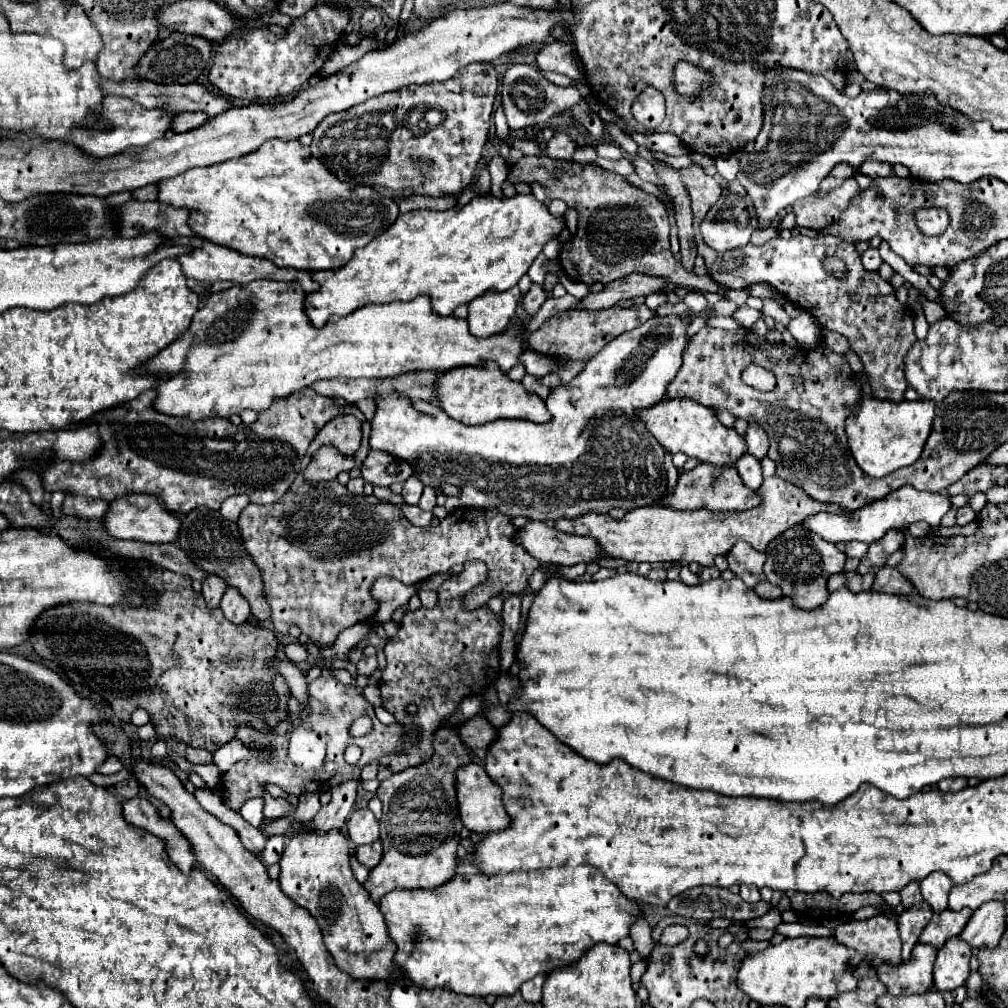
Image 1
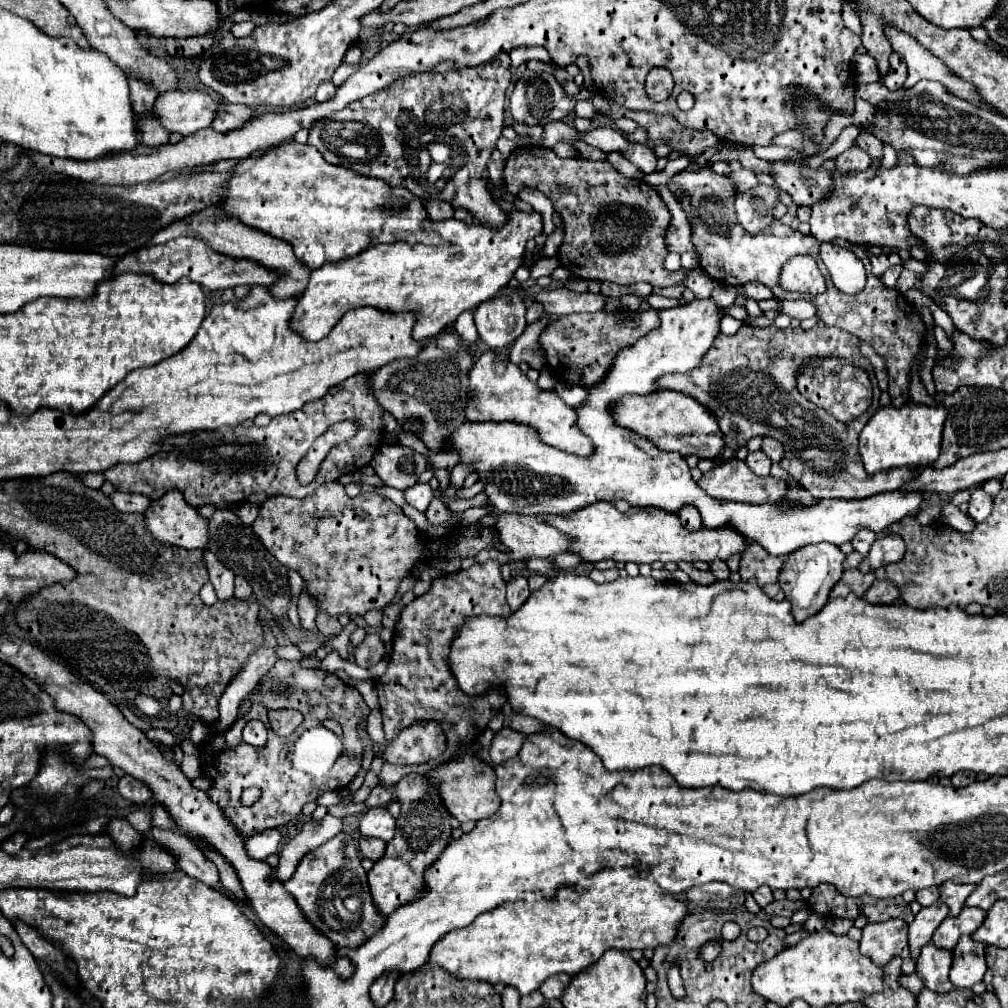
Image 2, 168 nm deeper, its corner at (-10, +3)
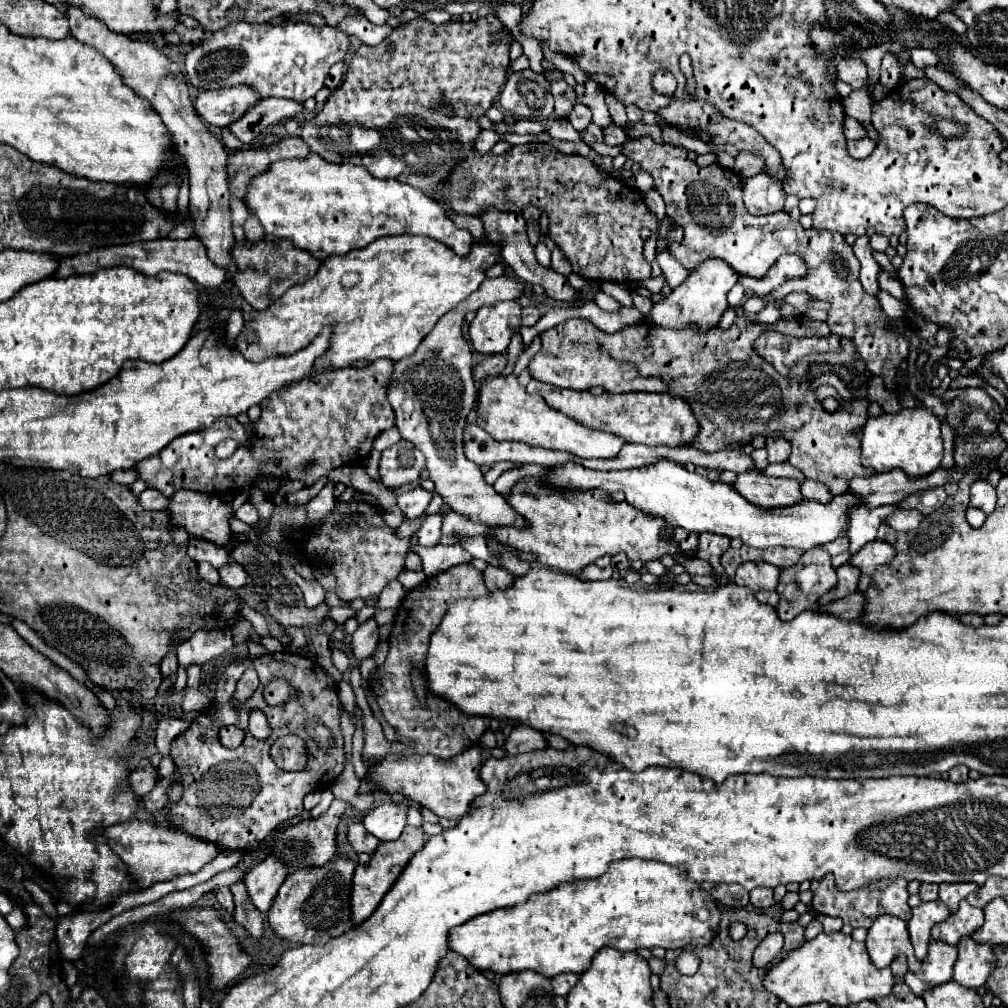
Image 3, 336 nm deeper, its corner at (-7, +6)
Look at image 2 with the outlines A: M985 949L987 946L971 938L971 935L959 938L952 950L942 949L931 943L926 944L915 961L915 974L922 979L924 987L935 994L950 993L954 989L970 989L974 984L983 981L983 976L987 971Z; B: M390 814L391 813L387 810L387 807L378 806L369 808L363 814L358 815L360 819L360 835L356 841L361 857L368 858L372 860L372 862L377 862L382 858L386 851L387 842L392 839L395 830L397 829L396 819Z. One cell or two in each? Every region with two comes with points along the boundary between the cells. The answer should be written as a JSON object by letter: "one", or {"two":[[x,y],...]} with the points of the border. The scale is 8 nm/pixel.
{"A":{"two":[[952,950],[948,978],[955,988]]},"B":{"two":[[359,836],[378,837],[386,842]]}}

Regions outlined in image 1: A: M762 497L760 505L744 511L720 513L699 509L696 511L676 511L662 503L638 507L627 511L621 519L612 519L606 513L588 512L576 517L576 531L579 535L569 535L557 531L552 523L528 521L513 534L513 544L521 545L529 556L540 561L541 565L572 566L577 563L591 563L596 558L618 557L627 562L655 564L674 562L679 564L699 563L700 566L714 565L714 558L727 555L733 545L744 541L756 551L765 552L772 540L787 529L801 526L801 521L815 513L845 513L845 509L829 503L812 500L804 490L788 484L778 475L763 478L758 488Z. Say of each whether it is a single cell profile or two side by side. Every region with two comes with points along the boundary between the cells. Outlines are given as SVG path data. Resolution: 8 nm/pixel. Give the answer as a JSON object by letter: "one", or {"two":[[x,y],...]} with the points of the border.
{"A":{"two":[[580,536],[590,536],[594,539],[598,548],[605,555]]}}

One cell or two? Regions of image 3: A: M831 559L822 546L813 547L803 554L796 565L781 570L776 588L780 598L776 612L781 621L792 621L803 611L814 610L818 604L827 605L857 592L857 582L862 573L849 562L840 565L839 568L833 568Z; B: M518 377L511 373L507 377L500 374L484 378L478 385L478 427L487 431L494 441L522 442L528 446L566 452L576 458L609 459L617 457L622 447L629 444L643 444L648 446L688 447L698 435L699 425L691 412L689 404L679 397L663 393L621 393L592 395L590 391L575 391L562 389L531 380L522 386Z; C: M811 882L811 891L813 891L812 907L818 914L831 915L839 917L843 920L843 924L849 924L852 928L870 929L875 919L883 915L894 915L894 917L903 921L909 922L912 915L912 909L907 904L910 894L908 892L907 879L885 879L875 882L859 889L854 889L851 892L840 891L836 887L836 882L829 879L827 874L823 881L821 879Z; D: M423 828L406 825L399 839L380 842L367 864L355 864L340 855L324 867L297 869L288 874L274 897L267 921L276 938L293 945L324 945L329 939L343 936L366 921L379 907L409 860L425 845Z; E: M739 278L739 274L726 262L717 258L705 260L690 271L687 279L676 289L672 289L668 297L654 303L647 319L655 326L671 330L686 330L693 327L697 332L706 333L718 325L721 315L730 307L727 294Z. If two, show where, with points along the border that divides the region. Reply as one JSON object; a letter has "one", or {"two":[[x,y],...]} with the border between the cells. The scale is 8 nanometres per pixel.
{"A":{"two":[[836,568],[837,581],[835,585],[817,601],[818,603]]},"B":{"two":[[526,387],[529,393],[536,392],[552,408],[576,422],[617,434],[626,442]]},"C":"one","D":{"two":[[356,865],[352,875],[349,894],[350,920],[355,925]]},"E":"one"}

